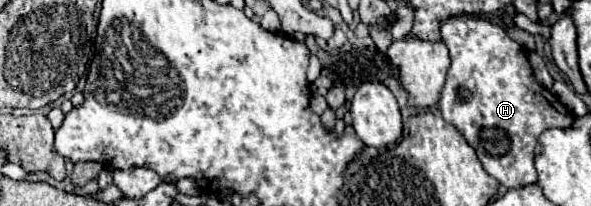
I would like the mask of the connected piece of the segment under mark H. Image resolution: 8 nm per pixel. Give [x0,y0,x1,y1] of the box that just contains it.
[438,16,574,188]

